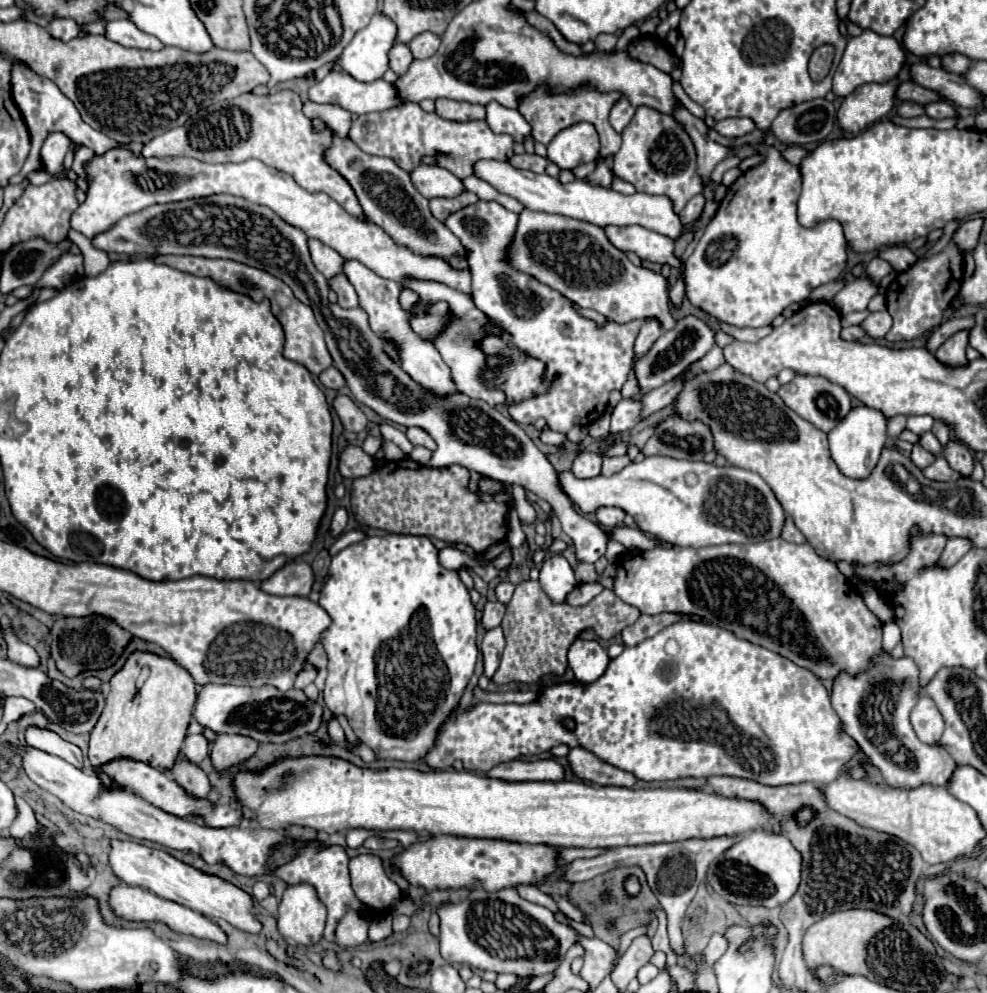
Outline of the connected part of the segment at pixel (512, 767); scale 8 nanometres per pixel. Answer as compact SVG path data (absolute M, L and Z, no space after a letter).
M554 757L536 761L506 761L490 769L488 777L502 781L562 781L564 767Z

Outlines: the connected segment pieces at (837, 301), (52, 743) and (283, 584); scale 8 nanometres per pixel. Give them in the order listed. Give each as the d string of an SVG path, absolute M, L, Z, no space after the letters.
M862 277L862 279L848 281L844 289L834 295L830 305L836 307L842 315L852 311L864 311L874 295L876 295L876 285L872 285L866 277Z
M30 727L26 731L26 745L40 749L40 751L46 751L46 753L52 753L56 757L62 757L70 765L76 765L76 767L86 765L86 759L82 757L82 751L76 745L60 739L56 733L52 733L48 729Z
M288 561L284 567L280 567L272 577L258 583L260 589L264 589L270 595L300 595L306 597L312 589L314 573L312 567L304 561Z

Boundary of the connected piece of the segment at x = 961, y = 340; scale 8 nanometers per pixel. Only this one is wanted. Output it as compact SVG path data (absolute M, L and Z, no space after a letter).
M960 331L952 335L940 349L934 351L934 357L946 367L966 367L966 347L968 347L968 331Z

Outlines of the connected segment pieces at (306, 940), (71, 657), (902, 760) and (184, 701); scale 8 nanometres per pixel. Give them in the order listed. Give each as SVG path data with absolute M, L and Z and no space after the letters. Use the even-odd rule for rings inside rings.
M304 883L288 885L286 891L282 893L282 901L278 905L280 933L296 945L312 945L322 939L324 923L326 923L326 909L324 909L324 903L316 897L316 889L312 885L304 885Z
M60 617L50 629L50 657L56 661L56 667L62 675L74 679L84 671L100 671L112 667L132 639L134 637L128 631L124 631L108 617Z
M888 653L874 657L870 669L856 677L842 673L834 679L830 697L834 711L844 723L844 731L872 759L892 789L918 789L924 783L944 785L956 767L940 743L920 743L908 721L908 715L920 699L920 693L922 687L918 683L916 663L908 657L892 659Z
M150 653L130 655L124 669L118 671L112 677L110 691L108 691L108 697L106 697L106 707L104 707L96 727L90 733L88 761L90 761L90 767L92 767L94 775L100 779L104 789L120 789L120 785L116 785L104 771L100 771L102 765L106 765L108 761L114 761L114 759L142 761L142 763L148 763L150 767L158 767L158 769L164 769L164 771L172 769L172 765L176 763L176 759L180 755L180 747L182 747L182 741L186 737L188 725L192 721L192 711L194 711L194 703L196 703L196 689L194 687L196 687L196 683L192 679L192 675L184 667L180 667L176 661L162 659L162 657L150 655ZM142 667L148 667L150 675L142 683L142 689L136 693L136 697L132 697L134 689L136 689L136 679L138 679Z

